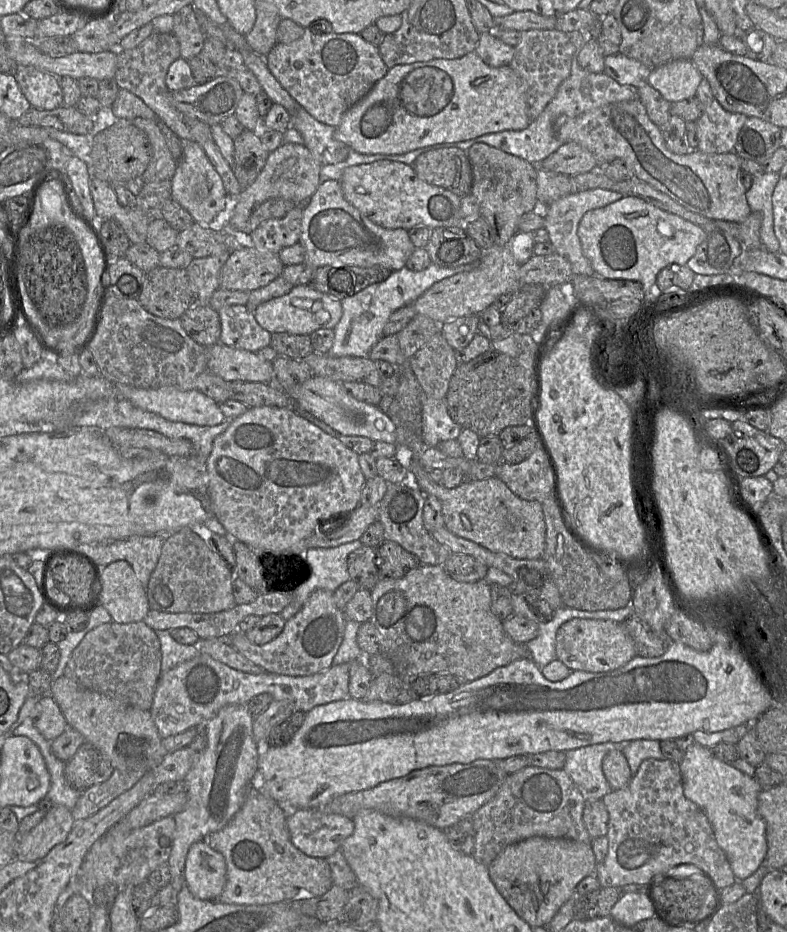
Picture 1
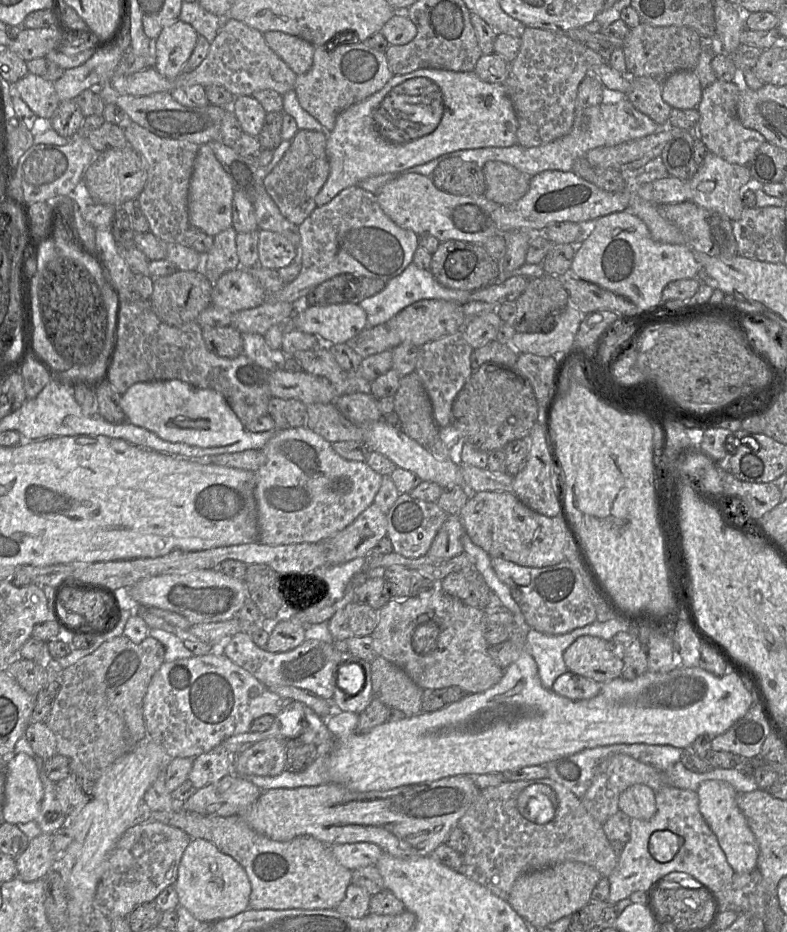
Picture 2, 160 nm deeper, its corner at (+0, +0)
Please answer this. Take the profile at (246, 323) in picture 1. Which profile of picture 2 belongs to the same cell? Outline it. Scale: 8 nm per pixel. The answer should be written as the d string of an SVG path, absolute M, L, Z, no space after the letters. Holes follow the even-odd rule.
M241 333L243 340L243 355L268 371L283 369L285 353L281 349L268 346L264 336L254 333Z

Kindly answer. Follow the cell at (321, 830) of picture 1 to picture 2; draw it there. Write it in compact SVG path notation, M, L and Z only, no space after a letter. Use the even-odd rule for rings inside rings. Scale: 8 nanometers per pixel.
M370 842L333 844L329 848L339 863L350 871L375 865L383 853L379 846Z

